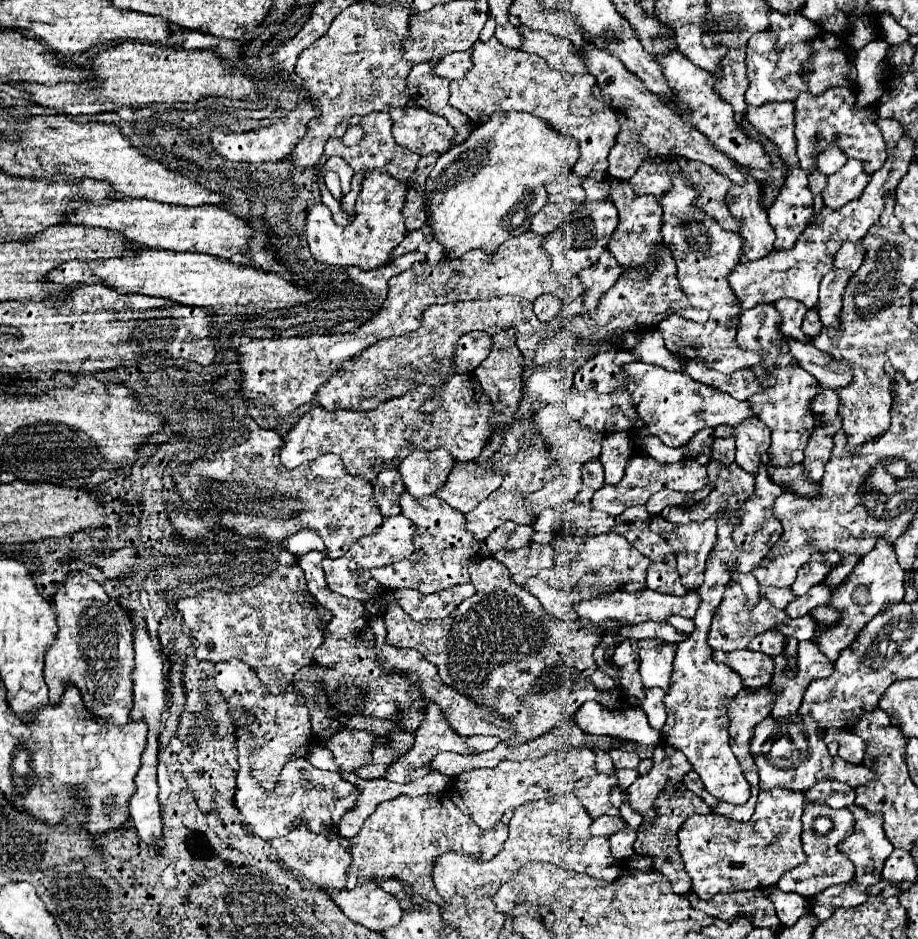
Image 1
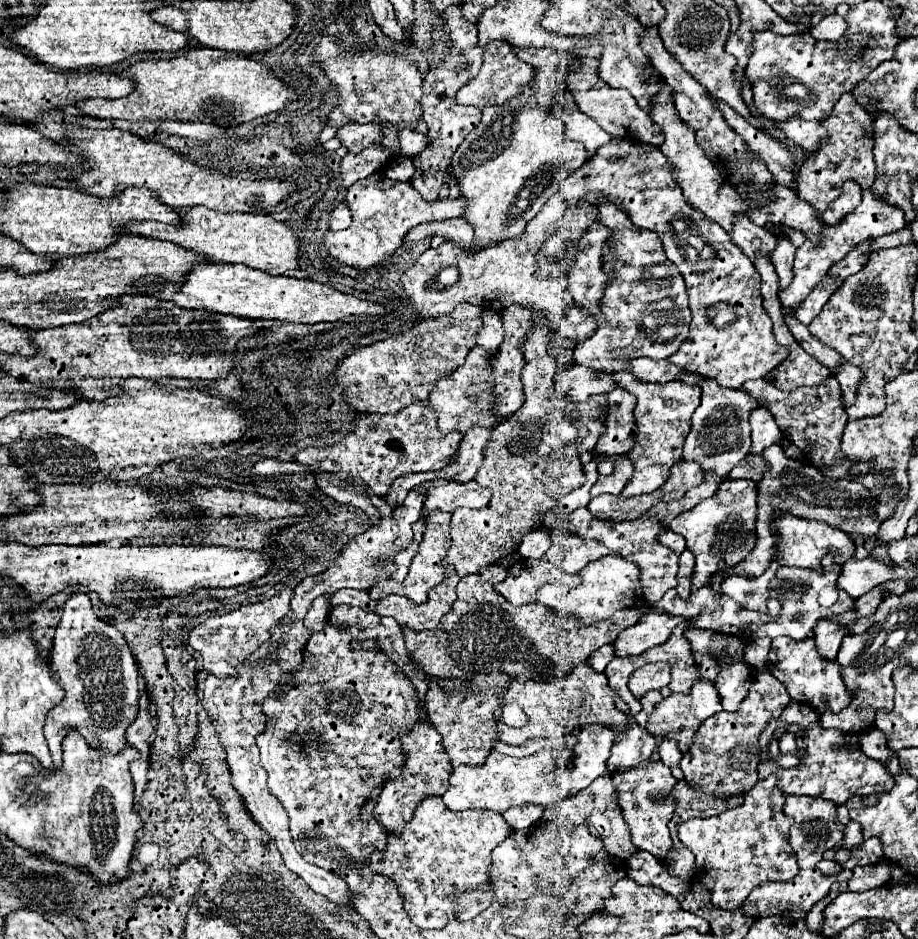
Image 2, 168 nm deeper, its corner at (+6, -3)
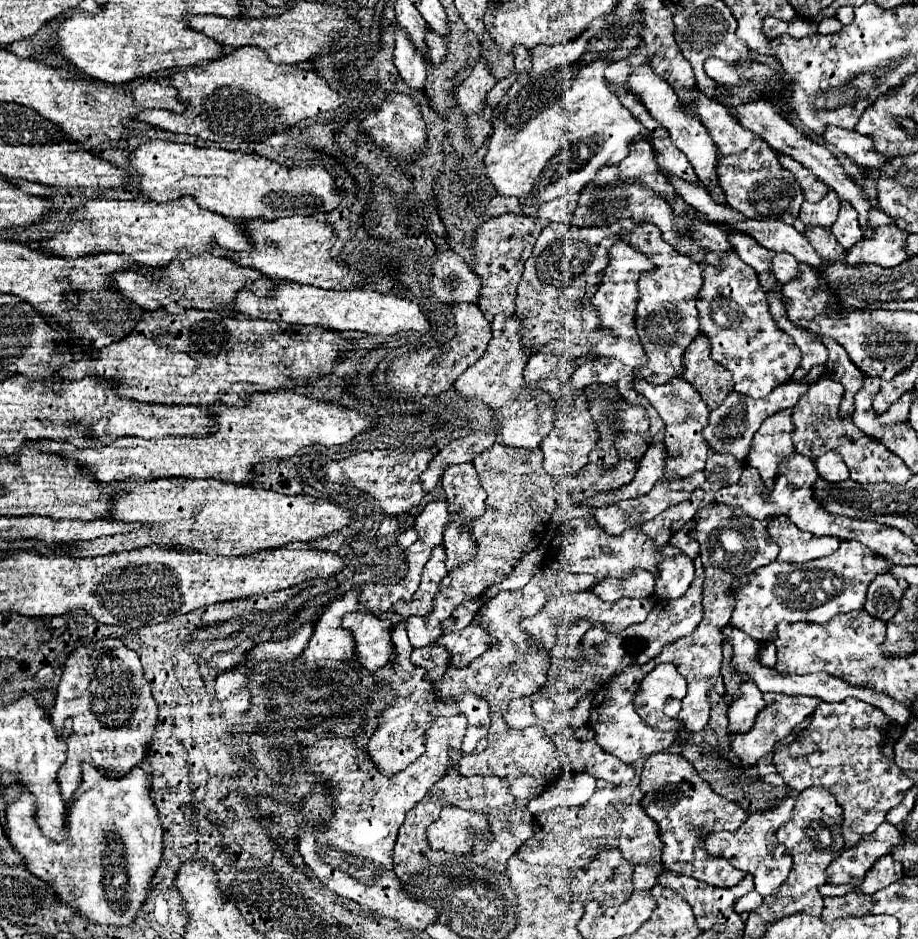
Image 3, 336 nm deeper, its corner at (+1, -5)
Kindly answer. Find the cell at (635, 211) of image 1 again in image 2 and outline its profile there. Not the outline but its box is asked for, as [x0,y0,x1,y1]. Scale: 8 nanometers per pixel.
[574,197,690,371]

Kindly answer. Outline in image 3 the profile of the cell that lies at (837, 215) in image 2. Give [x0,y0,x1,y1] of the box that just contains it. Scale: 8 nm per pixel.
[831,201,863,249]

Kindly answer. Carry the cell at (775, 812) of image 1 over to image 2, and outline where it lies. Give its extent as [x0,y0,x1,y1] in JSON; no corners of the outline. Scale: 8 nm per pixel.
[678,777,798,911]

